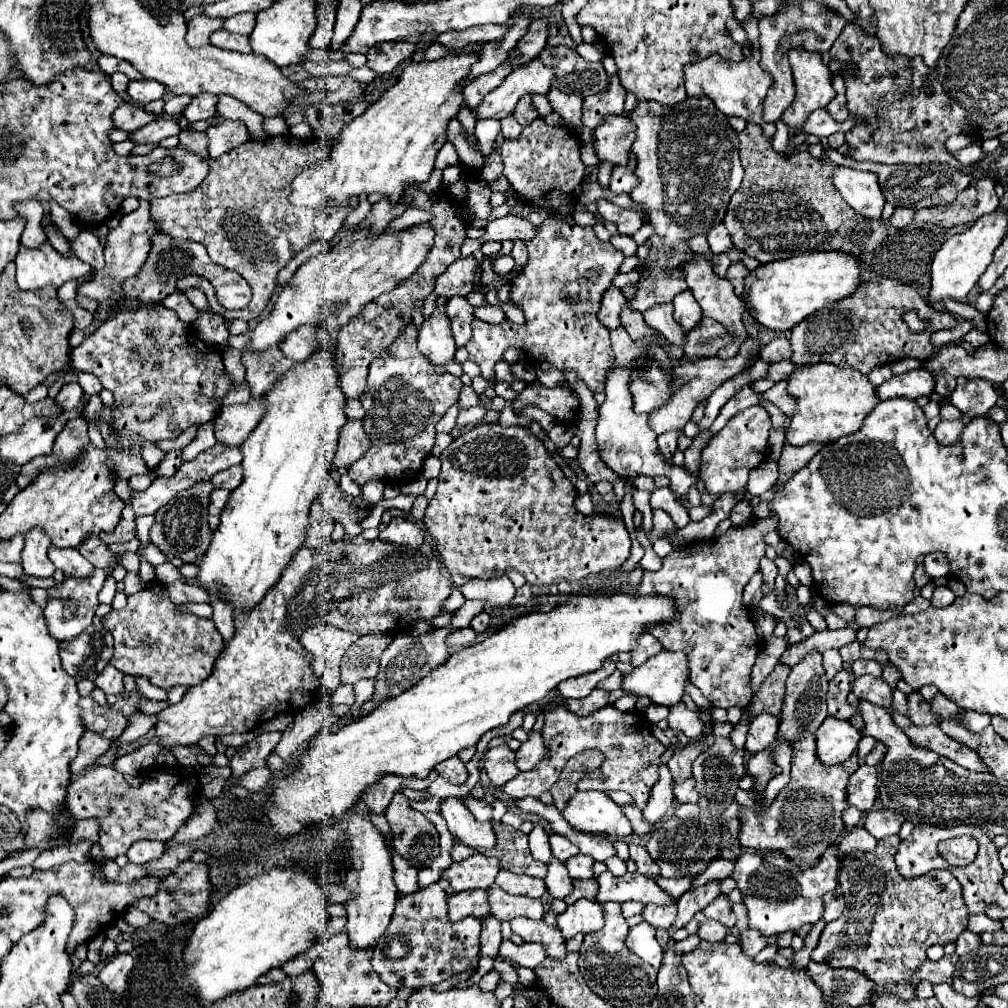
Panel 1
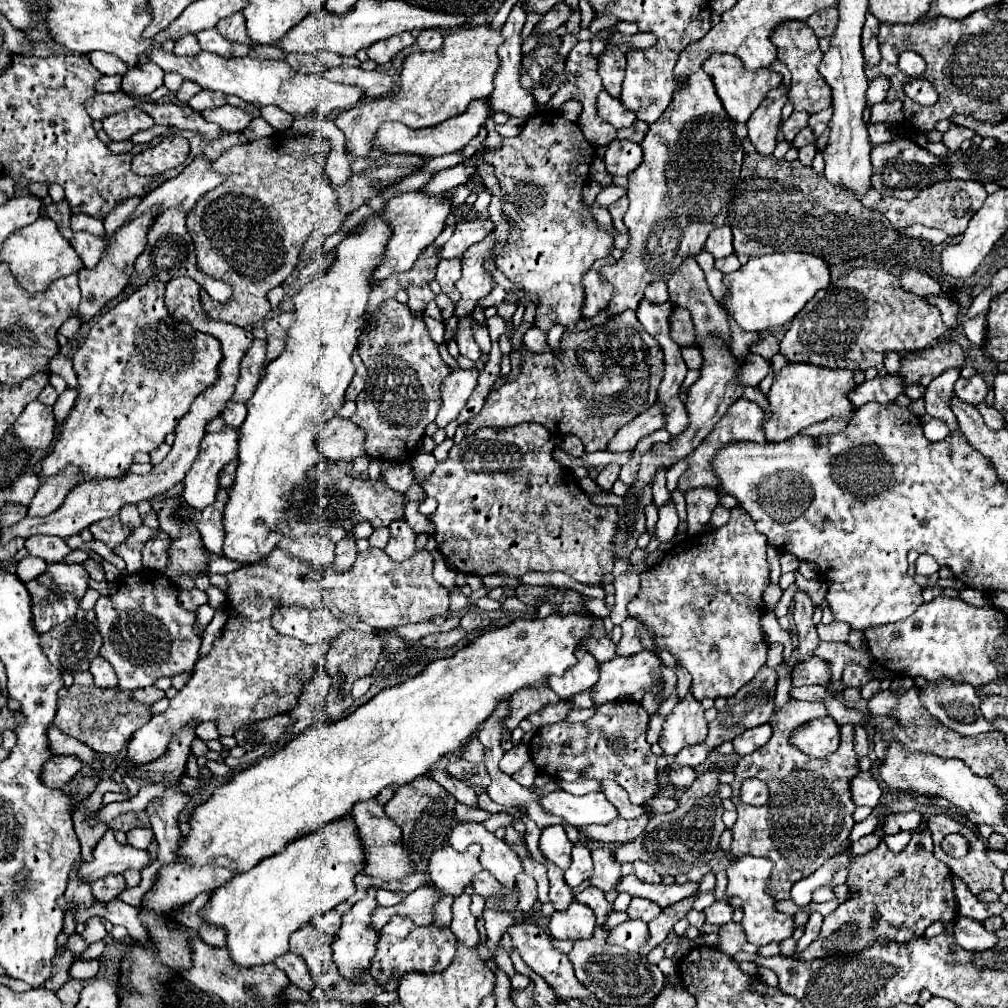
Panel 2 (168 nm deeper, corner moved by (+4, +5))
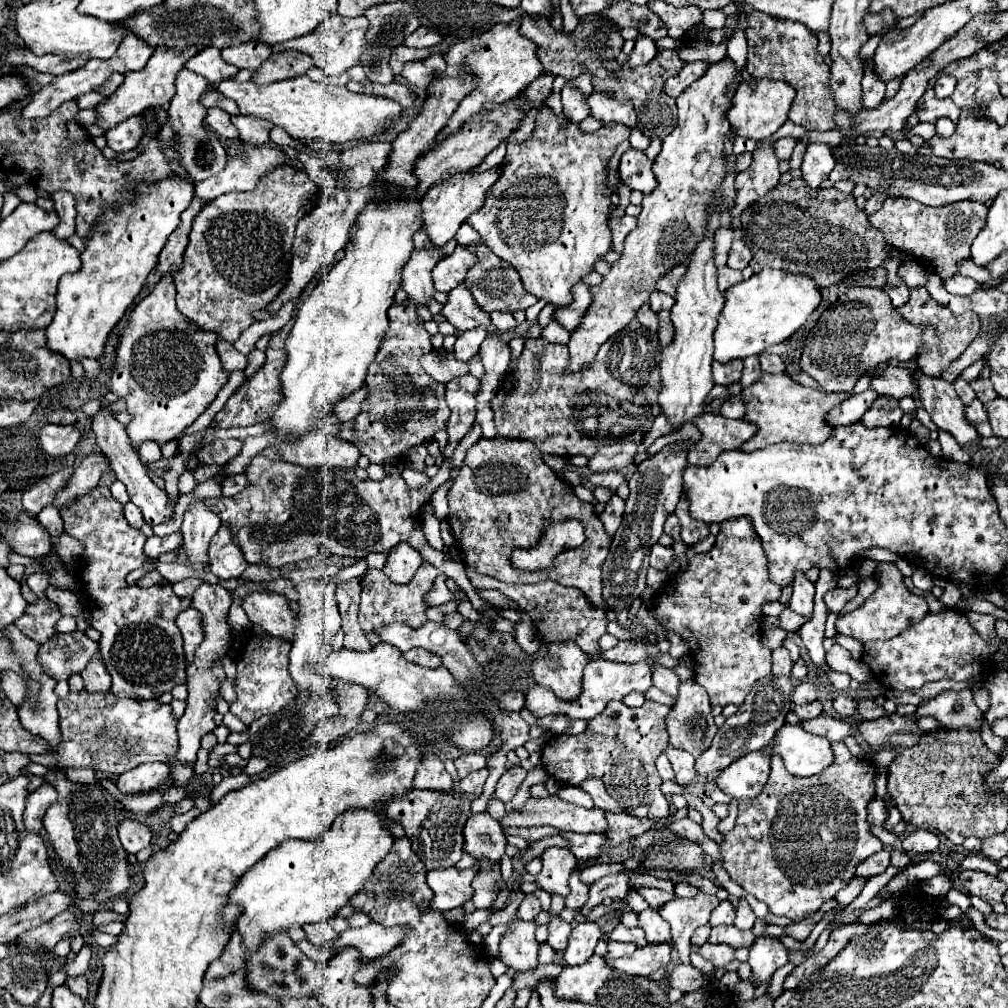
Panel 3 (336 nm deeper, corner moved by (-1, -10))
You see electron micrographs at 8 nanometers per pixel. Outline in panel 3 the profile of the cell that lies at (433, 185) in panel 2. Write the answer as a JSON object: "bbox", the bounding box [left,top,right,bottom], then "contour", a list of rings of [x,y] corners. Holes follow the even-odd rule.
{"bbox":[470,107,630,309],"contour":[[[544,107],[536,117],[536,131],[532,137],[524,143],[508,143],[498,181],[486,193],[484,205],[470,215],[470,225],[480,233],[482,241],[520,273],[524,289],[536,299],[546,299],[554,309],[572,303],[572,287],[580,283],[584,275],[592,273],[594,263],[604,259],[612,249],[612,231],[608,227],[612,191],[604,185],[604,171],[618,143],[628,137],[630,131],[620,123],[614,123],[614,127],[602,127],[592,135],[582,133],[578,123],[564,115],[554,115]]]}

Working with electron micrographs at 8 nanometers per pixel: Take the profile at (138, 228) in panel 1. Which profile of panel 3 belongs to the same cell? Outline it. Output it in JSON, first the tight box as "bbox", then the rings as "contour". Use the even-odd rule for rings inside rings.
{"bbox":[194,145,286,201],"contour":[[[268,145],[254,147],[246,153],[246,159],[228,159],[226,167],[218,175],[206,181],[198,181],[194,185],[194,197],[212,201],[230,191],[250,191],[254,189],[254,183],[258,183],[262,173],[282,163],[286,163],[284,151]]]}

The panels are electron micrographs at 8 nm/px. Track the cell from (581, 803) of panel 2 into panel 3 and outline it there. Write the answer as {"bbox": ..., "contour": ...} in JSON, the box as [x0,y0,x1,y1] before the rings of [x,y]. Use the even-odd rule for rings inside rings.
{"bbox":[500,797,608,833],"contour":[[[558,797],[548,799],[528,799],[522,809],[506,813],[500,821],[502,827],[538,827],[552,825],[560,831],[574,833],[604,833],[608,829],[606,813],[598,807],[584,809],[566,803]]]}

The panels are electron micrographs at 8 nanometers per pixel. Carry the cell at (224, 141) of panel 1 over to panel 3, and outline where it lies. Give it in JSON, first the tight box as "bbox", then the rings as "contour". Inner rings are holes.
{"bbox":[232,115,272,147],"contour":[[[238,115],[238,117],[232,117],[232,123],[234,127],[238,129],[240,133],[240,141],[244,145],[252,145],[252,147],[262,147],[270,141],[268,137],[268,131],[272,129],[272,123],[270,121],[262,121],[262,119],[256,119],[256,117],[244,117],[244,115]]]}

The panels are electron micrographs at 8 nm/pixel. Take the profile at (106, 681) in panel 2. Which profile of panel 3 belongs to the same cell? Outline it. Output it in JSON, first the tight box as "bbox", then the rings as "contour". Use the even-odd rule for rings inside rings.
{"bbox":[82,659,110,693],"contour":[[[94,659],[86,671],[82,671],[82,679],[86,685],[86,691],[90,693],[108,693],[110,691],[110,673],[106,671],[102,659]]]}

